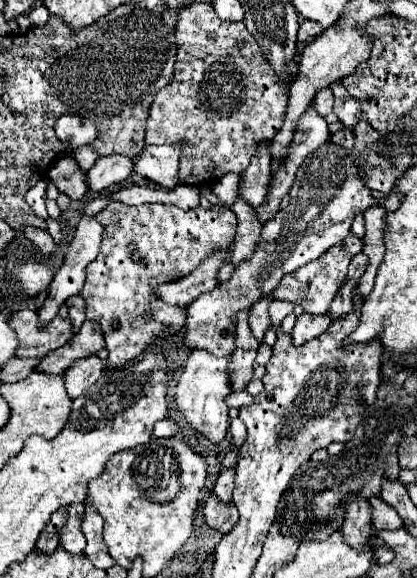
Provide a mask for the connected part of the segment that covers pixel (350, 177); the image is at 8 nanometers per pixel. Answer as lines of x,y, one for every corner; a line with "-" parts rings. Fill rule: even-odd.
325,142
317,152
311,152
305,158
289,194
289,206
269,224
263,224
261,242
257,242
253,256
241,262
227,282
205,292
189,306
183,348
207,350
219,358
233,354
237,312
251,310
257,300
269,296
279,286
285,274
305,266
331,246
339,244
349,234
355,214
375,206
371,190
361,180
359,166
353,164
353,158
345,156
345,150
337,148
333,142

